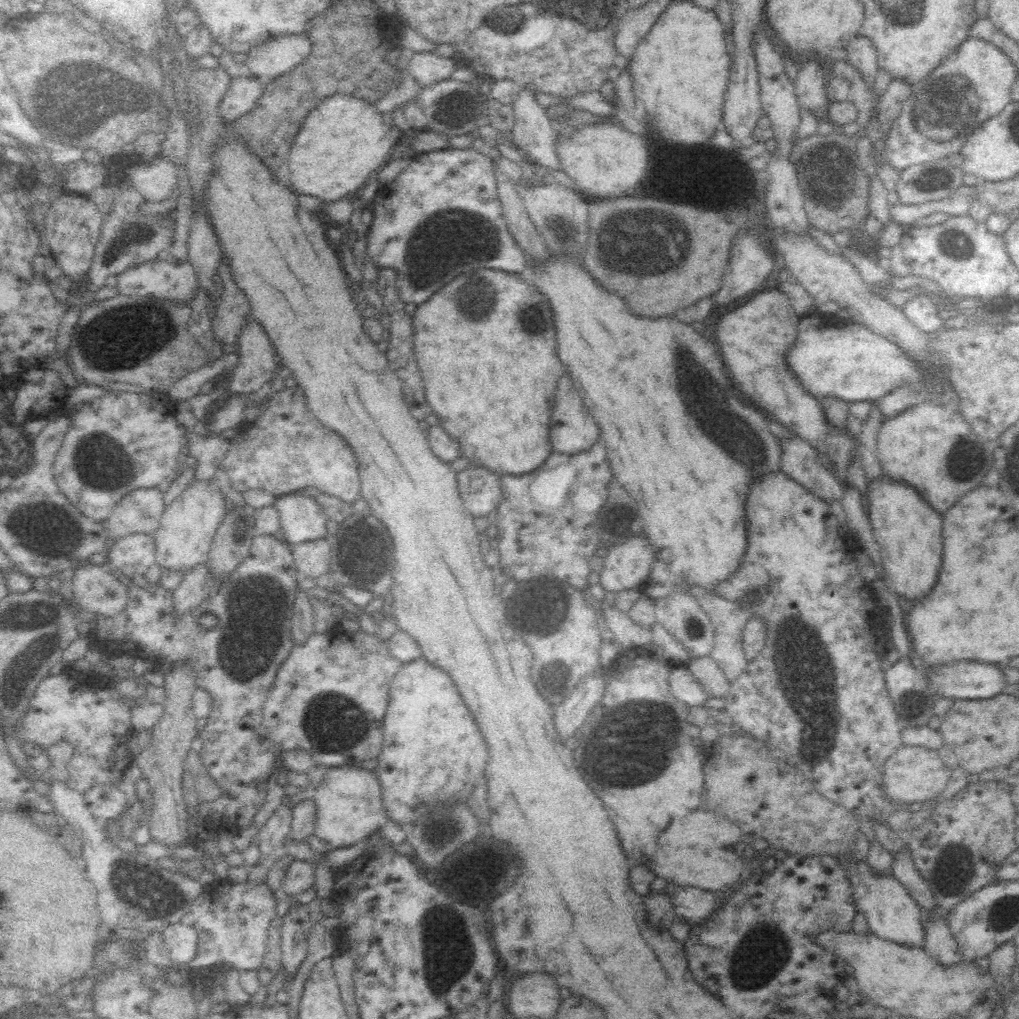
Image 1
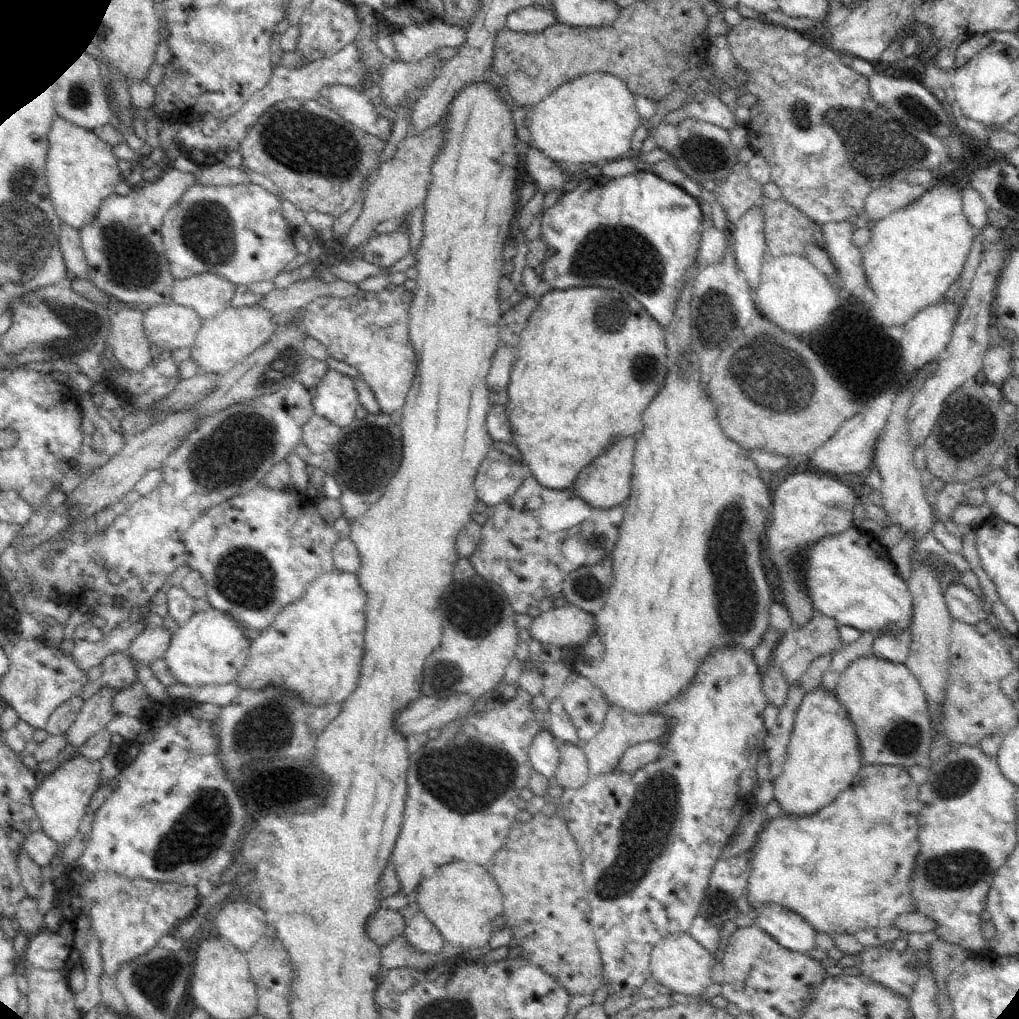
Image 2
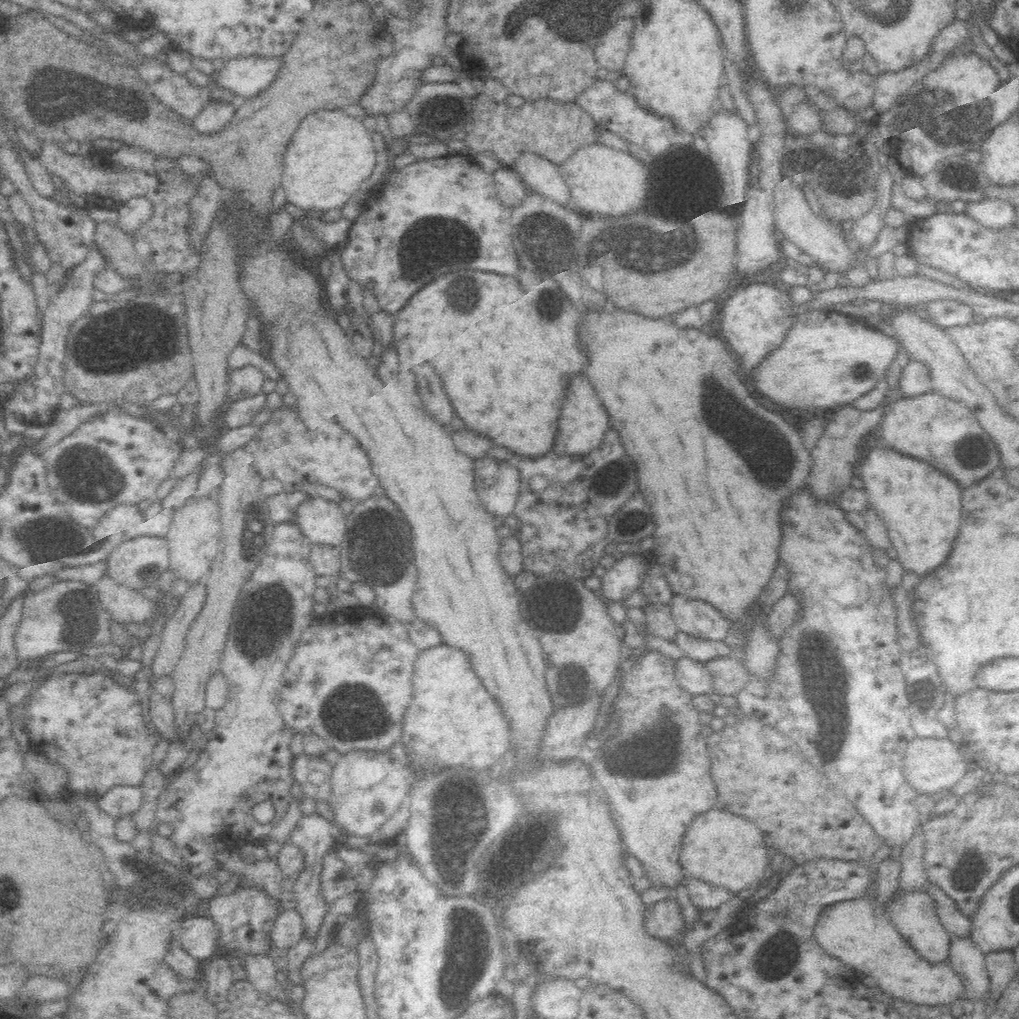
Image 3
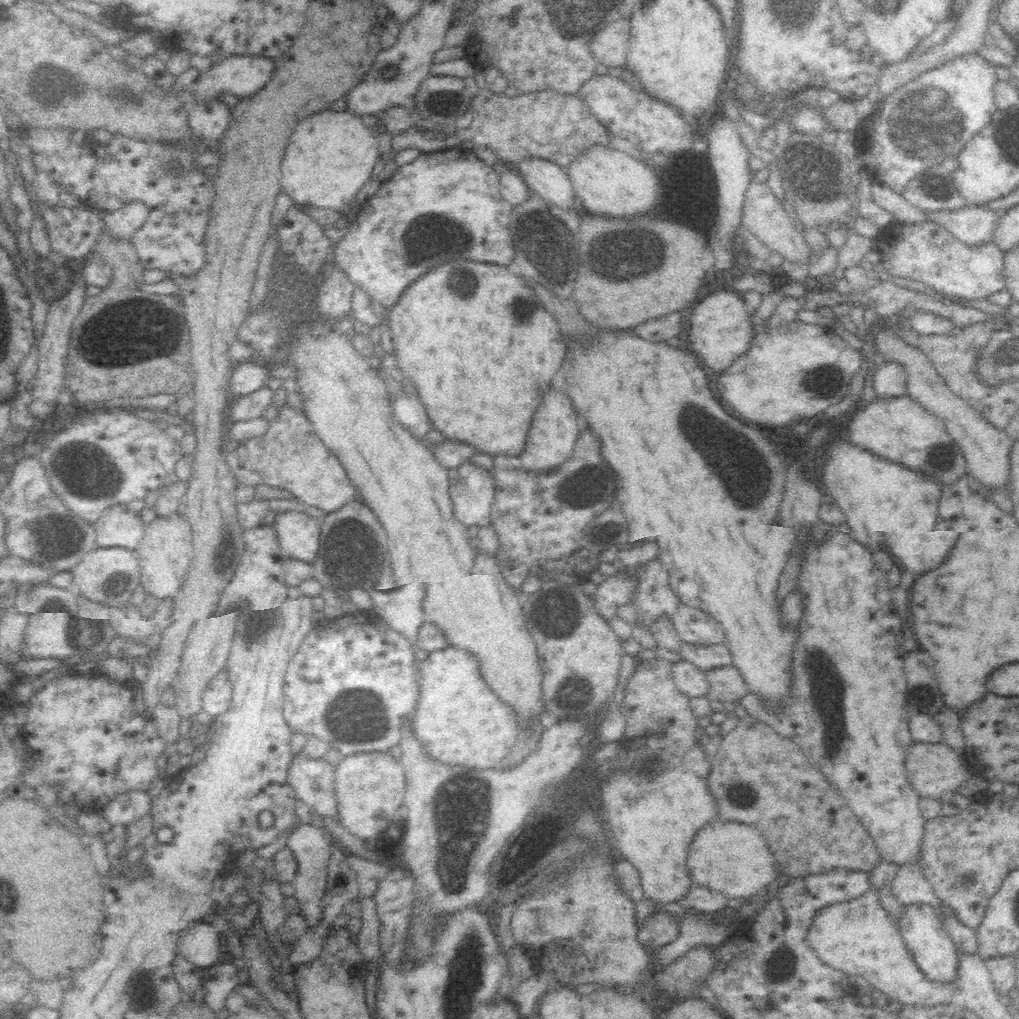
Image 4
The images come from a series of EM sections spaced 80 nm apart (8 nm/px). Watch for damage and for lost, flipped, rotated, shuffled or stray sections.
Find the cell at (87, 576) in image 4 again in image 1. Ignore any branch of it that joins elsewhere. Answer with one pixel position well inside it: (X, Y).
(130, 557)

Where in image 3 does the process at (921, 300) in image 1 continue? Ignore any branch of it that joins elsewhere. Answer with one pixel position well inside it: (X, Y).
(948, 314)

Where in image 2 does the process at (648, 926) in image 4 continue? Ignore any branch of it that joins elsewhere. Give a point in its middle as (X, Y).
(383, 925)

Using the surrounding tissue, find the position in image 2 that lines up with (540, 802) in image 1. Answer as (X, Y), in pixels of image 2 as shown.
(360, 763)

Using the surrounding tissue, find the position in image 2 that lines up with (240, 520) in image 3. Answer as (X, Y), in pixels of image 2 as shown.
(272, 356)

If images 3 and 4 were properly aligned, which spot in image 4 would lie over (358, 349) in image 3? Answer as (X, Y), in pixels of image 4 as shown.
(357, 343)

